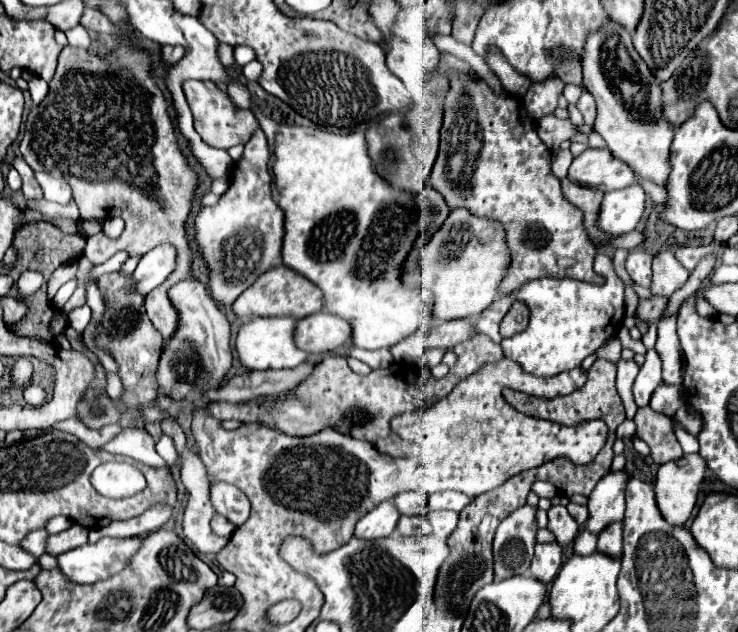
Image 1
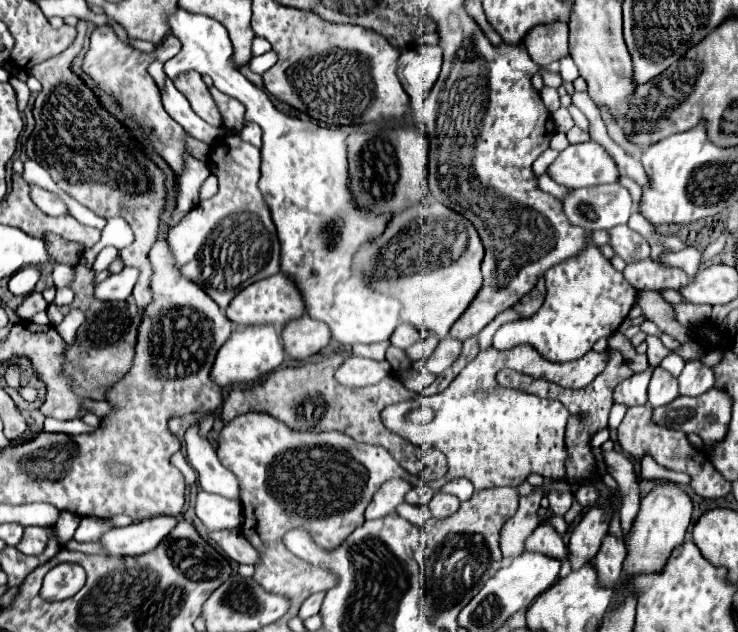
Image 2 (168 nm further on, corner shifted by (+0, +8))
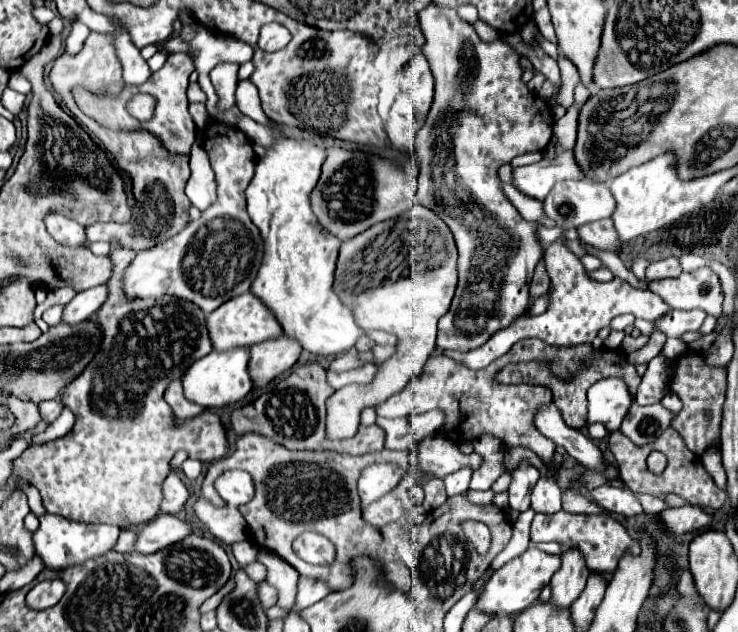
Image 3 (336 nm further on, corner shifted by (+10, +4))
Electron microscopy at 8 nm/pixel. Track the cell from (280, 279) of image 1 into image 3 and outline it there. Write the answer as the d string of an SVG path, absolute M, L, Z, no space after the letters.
M244 292L242 296L236 296L232 300L224 302L220 308L214 310L214 314L206 316L206 324L210 328L210 338L212 338L214 350L226 350L232 346L252 346L256 342L278 338L284 334L280 322L272 314L272 310L252 292Z

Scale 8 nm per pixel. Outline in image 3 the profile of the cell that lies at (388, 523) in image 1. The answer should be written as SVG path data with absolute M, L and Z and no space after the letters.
M372 464L364 468L358 480L358 492L362 498L362 508L380 500L386 492L394 490L402 480L404 470L394 464Z

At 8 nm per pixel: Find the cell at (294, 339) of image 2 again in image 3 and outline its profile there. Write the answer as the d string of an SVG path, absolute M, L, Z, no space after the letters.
M280 336L250 346L250 374L254 376L254 386L264 386L290 370L298 362L300 354L300 342L290 336Z

